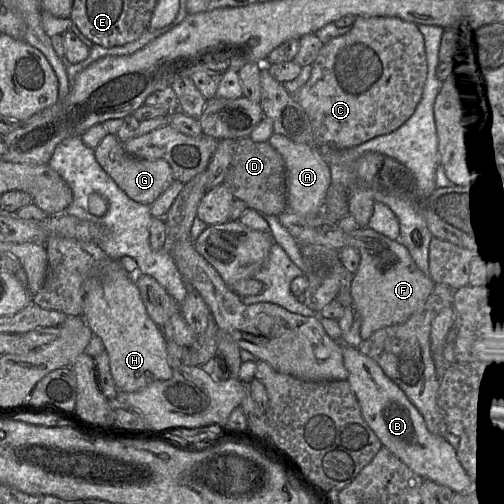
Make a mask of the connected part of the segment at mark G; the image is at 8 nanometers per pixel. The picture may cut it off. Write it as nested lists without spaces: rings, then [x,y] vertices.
[[[107,134],[94,150],[95,159],[117,186],[132,200],[151,205],[174,181],[170,165],[163,159],[145,160],[128,155],[115,135]]]

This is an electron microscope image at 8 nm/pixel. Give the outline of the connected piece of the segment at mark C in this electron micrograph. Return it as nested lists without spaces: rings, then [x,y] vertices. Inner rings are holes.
[[[360,16],[349,32],[323,44],[309,80],[293,97],[307,114],[319,147],[351,148],[404,124],[421,99],[426,76],[424,38],[417,24],[397,17]]]

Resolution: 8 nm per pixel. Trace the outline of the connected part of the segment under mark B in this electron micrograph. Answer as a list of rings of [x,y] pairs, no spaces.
[[[342,345],[343,363],[348,371],[347,381],[355,393],[361,413],[380,439],[383,447],[424,480],[449,487],[454,493],[466,494],[472,482],[461,466],[453,448],[444,437],[432,434],[418,411],[404,392],[391,381],[373,359],[358,349]]]

